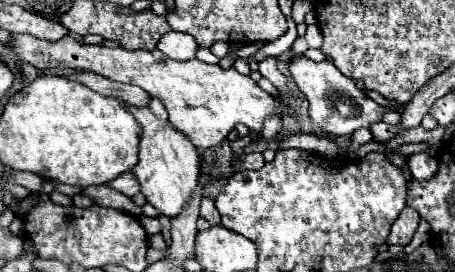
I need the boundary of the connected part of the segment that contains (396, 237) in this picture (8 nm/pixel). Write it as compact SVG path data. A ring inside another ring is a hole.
M405 207L391 227L387 245L407 245L417 229L417 223L419 223L419 213L413 207Z

